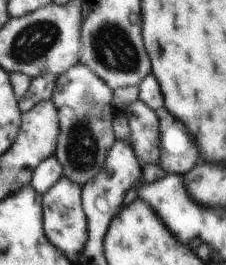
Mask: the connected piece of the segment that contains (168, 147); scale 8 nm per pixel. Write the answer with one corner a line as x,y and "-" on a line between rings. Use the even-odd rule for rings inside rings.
166,107
156,111
159,120
160,158
158,165
166,174
186,174
200,164
200,150
186,126
174,118

